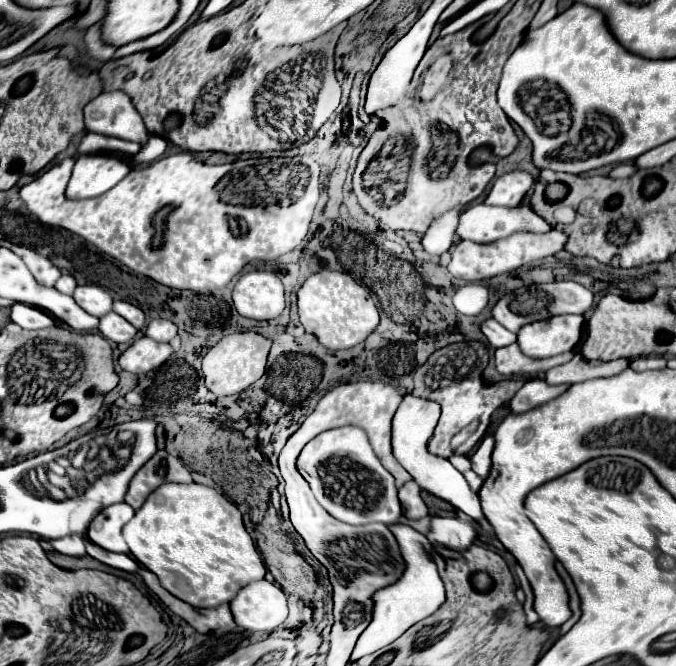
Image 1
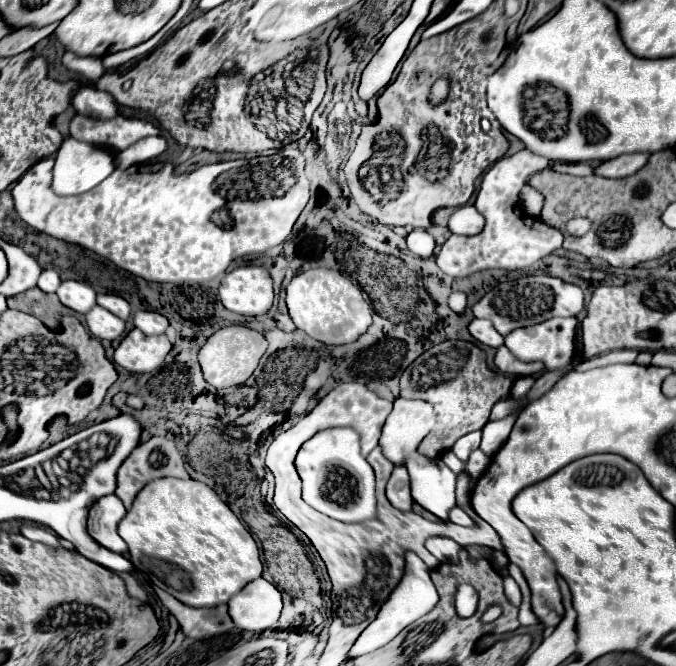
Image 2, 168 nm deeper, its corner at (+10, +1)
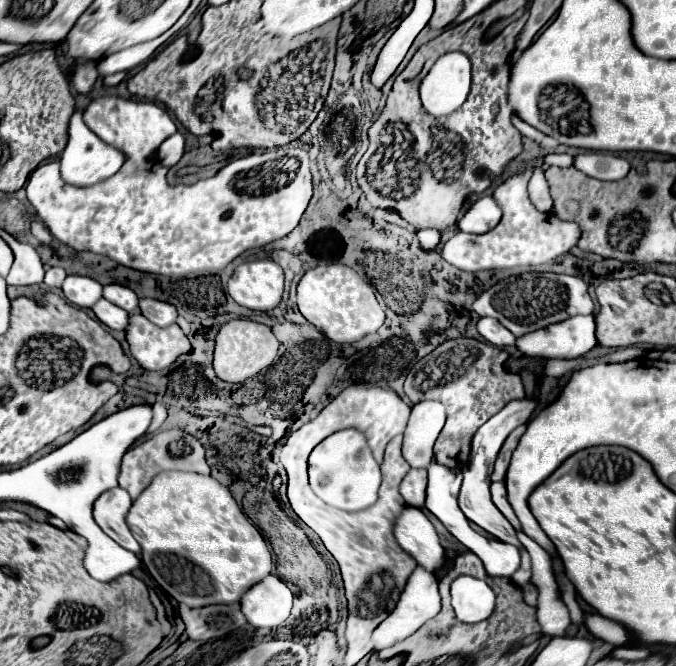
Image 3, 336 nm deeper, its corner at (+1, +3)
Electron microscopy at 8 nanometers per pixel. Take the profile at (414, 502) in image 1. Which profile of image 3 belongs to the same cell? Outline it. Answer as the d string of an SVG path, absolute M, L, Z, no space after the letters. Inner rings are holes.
M410 470L400 484L400 494L408 506L422 508L426 500L426 470Z

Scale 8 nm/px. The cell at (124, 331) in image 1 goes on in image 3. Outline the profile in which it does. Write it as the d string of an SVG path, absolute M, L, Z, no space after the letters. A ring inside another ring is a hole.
M100 298L94 306L92 306L94 314L98 316L100 322L104 322L108 328L112 330L124 330L128 324L128 312L118 308L116 304L108 302L106 298Z

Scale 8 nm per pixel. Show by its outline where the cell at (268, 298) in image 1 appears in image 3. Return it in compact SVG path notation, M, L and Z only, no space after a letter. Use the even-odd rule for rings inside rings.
M254 260L240 264L228 280L230 296L250 310L274 310L284 292L284 272L270 260Z

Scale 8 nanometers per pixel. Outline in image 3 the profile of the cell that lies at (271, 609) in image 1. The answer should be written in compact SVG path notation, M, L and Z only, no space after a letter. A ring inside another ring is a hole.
M274 574L254 584L240 600L246 620L254 628L278 628L292 608L290 588Z

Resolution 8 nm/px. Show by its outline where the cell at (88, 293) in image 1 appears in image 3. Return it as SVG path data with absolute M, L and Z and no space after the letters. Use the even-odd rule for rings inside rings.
M66 276L62 290L64 296L80 308L90 308L102 298L102 284L88 276Z

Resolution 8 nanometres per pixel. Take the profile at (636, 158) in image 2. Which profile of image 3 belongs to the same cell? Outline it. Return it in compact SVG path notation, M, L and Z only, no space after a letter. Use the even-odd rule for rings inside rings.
M584 152L574 154L576 170L584 172L590 178L598 180L622 180L628 174L628 162L614 154L602 154L602 152Z

